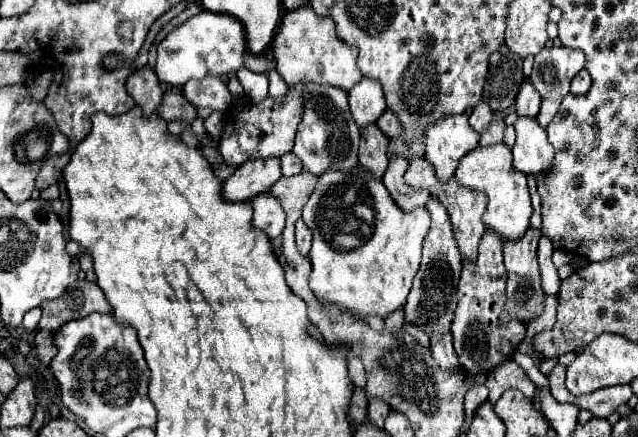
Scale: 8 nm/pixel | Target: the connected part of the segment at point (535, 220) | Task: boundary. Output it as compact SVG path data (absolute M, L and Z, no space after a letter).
M527 177L527 183L529 183L529 191L531 191L531 203L533 203L531 227L535 227L535 229L541 229L541 199L539 199L539 193L537 193L537 187L535 187L535 181L533 181L533 177Z

